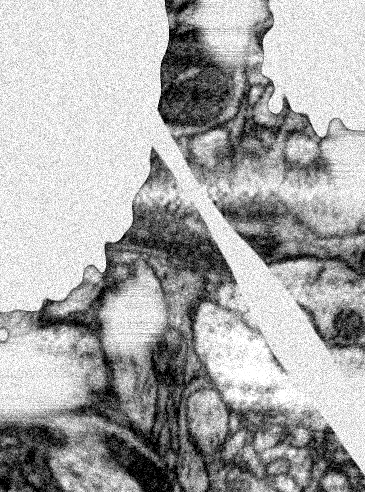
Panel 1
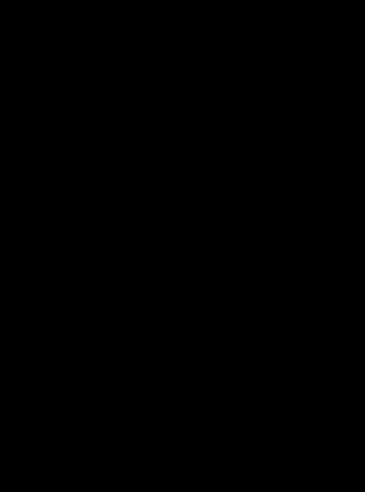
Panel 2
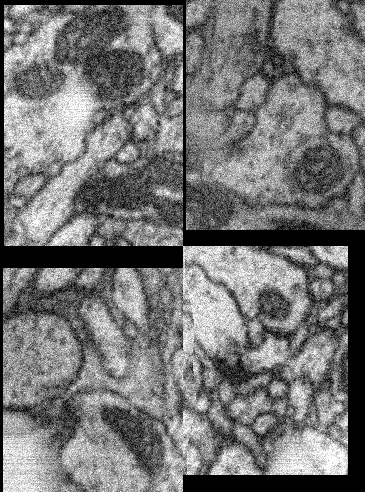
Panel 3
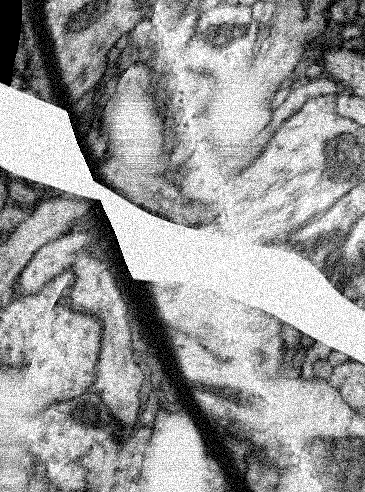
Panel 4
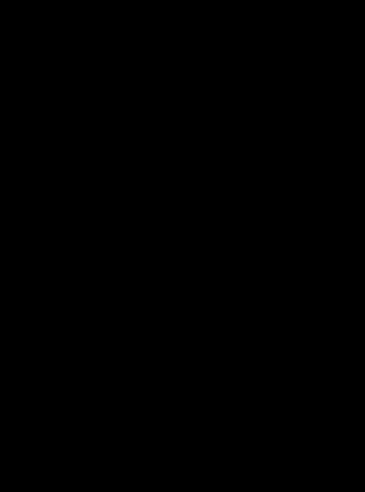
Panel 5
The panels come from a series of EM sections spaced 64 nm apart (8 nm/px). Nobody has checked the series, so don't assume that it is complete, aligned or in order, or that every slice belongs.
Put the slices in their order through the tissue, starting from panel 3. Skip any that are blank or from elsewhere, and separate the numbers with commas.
3, 1, 4

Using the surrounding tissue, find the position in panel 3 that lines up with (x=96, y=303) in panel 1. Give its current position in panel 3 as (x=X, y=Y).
(x=69, y=288)

